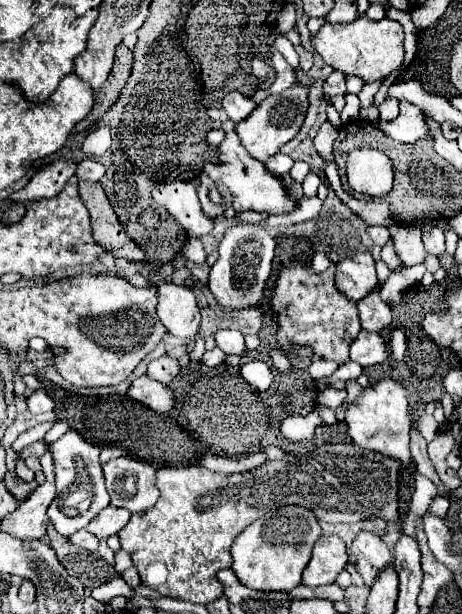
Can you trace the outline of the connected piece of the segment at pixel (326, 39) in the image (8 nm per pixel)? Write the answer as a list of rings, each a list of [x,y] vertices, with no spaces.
[[[359,16],[351,24],[325,24],[315,38],[311,38],[315,50],[321,54],[325,64],[343,74],[355,74],[365,80],[365,84],[385,80],[395,70],[399,70],[405,62],[405,46],[403,46],[403,26],[397,20],[383,18],[379,22],[369,20],[367,16]]]

